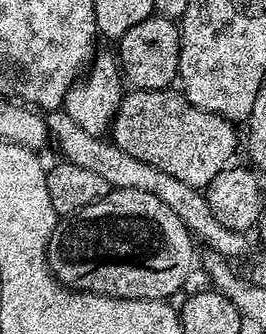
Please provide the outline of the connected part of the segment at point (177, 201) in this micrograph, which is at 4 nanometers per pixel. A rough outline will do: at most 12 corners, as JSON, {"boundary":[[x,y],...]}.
{"boundary":[[65,110],[46,115],[68,163],[111,186],[159,197],[192,235],[228,258],[247,236],[220,224],[207,197],[88,134]]}

